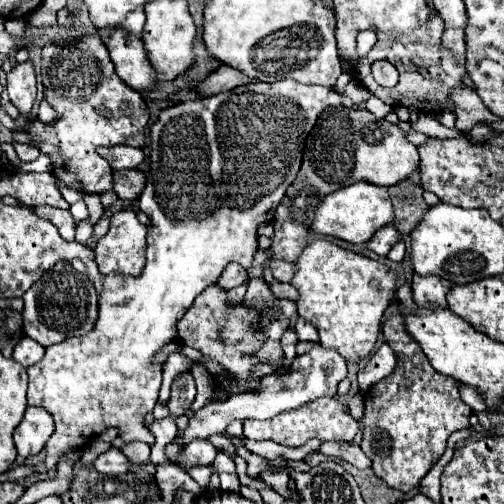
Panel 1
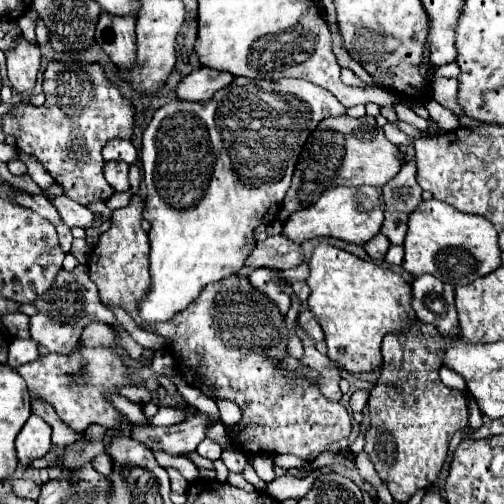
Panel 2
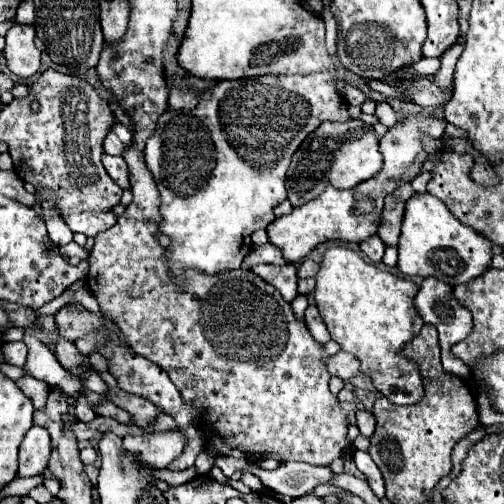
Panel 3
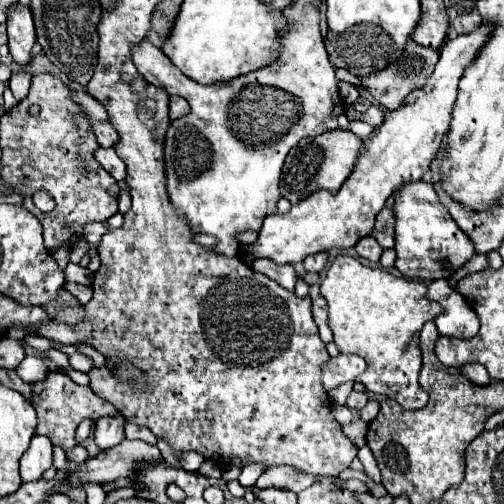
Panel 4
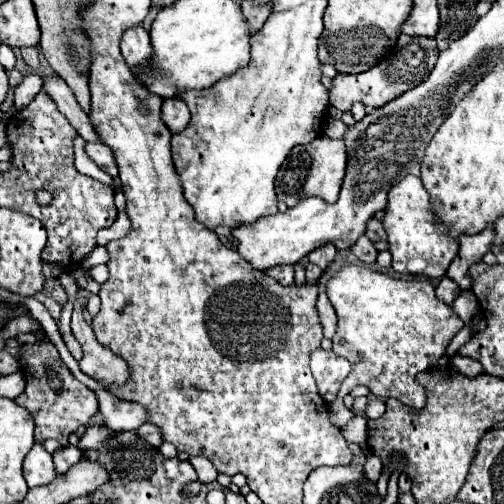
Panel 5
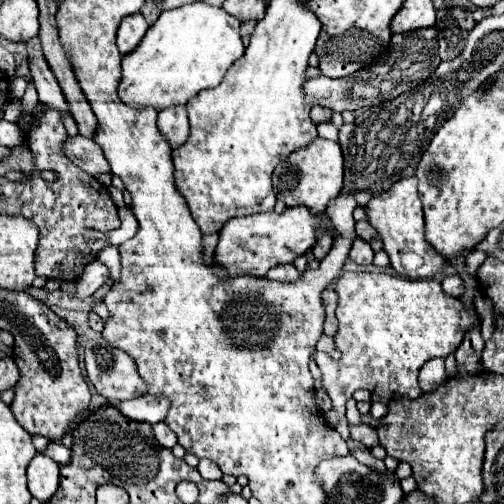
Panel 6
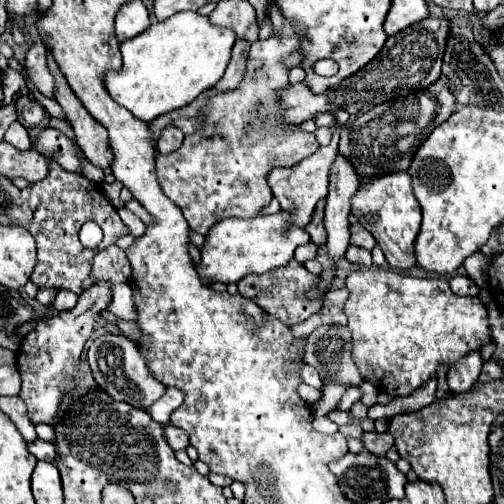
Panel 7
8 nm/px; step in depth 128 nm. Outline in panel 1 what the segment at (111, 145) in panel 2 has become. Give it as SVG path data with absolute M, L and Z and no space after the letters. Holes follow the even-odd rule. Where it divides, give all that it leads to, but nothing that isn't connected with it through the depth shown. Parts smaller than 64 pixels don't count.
M116 146L116 148L100 148L100 156L108 160L108 164L114 170L124 170L124 168L136 168L142 160L144 154L140 148L132 146Z

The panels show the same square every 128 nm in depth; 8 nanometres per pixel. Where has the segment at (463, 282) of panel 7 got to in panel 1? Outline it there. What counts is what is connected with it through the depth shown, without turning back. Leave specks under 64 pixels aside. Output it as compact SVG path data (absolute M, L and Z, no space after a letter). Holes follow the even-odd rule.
M418 276L412 278L412 298L418 308L448 308L446 294L452 290L448 280L438 276ZM458 384L458 388L460 388L460 398L462 398L474 412L490 410L490 408L484 404L484 398L478 394L476 388L472 388L472 386L464 386L464 384Z

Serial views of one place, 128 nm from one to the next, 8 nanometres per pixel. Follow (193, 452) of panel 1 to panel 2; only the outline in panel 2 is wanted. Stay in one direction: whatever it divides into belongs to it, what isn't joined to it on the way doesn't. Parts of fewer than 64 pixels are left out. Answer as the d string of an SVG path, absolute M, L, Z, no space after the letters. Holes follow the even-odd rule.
M206 438L206 440L202 440L202 442L200 442L200 446L196 448L196 452L198 452L202 458L218 460L218 458L220 458L220 454L222 454L222 448L220 448L220 444L218 444L218 442L214 442L214 440Z

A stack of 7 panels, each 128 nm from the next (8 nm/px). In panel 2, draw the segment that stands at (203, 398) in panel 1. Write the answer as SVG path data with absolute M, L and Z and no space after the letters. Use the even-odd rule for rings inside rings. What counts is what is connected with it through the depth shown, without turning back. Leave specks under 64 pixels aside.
M162 406L154 418L146 420L146 424L150 424L150 426L172 426L172 424L178 424L182 418L184 418L184 414Z

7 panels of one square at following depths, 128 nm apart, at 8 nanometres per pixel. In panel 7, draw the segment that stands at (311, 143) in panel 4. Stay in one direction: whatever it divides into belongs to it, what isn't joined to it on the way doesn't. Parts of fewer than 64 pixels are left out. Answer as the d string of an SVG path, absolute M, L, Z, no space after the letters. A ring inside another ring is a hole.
M335 126L332 127L332 133L332 141L328 146L320 146L312 156L304 158L292 168L274 168L268 174L268 186L274 198L280 202L280 208L290 214L292 224L298 224L298 228L304 228L310 222L316 202L328 194L328 172L338 154L339 134Z

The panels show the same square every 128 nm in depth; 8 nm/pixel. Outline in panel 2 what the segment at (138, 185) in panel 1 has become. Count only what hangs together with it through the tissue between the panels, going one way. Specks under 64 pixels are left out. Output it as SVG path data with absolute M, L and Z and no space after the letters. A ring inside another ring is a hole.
M110 160L110 162L104 164L104 176L106 176L108 184L110 184L116 192L128 192L128 190L130 190L130 182L128 182L128 164Z

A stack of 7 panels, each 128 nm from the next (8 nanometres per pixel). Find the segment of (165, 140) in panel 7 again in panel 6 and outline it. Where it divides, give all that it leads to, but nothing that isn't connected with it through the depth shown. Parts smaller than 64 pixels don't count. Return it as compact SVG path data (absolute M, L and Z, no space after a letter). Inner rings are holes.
M174 106L158 112L158 130L170 144L170 148L178 148L180 144L186 142L190 134L188 126L188 114L184 106Z

